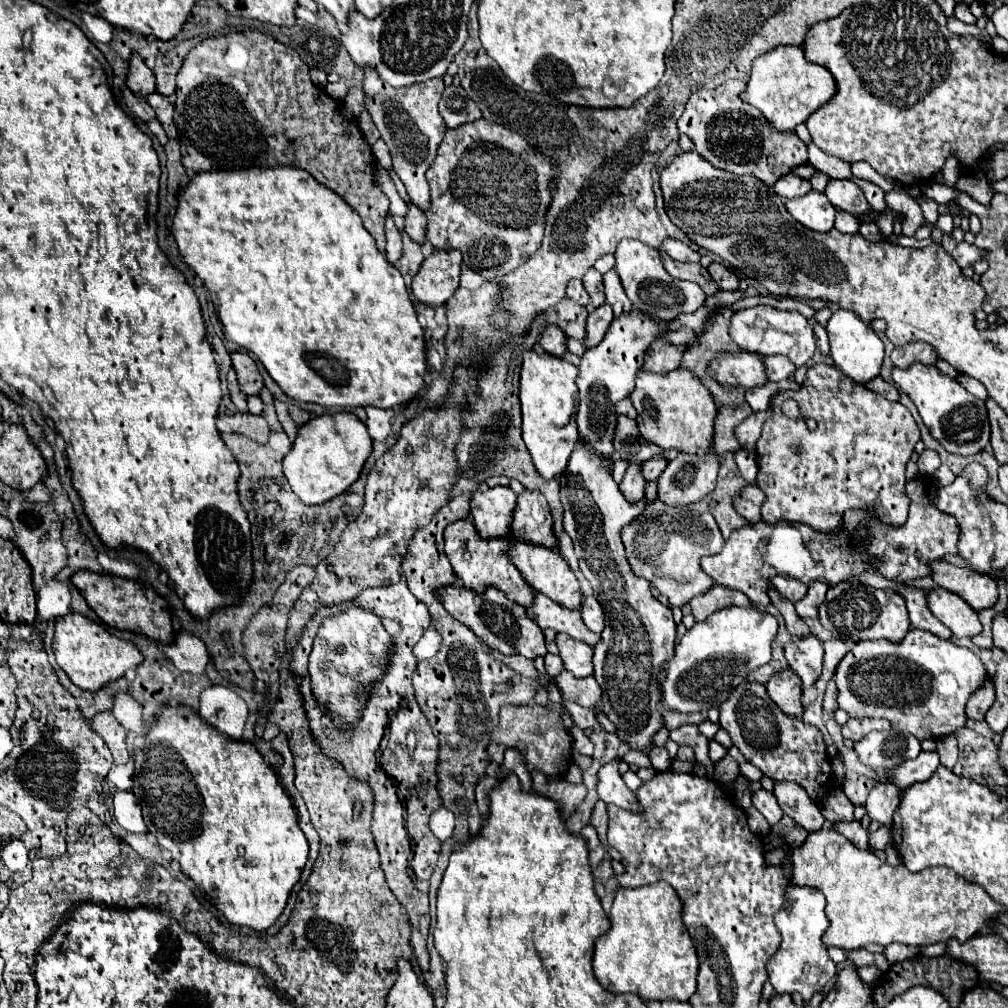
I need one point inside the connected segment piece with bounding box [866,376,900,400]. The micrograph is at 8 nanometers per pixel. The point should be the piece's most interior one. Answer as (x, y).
(879, 384)

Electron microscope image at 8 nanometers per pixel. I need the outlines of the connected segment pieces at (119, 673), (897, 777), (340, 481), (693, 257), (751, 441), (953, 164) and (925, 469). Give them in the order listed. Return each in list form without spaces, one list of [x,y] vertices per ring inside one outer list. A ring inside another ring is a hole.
[[[70,612],[56,620],[54,632],[54,654],[58,666],[70,676],[70,680],[82,690],[98,690],[104,684],[122,678],[128,668],[142,664],[144,656],[134,642],[118,638],[106,630],[106,626],[96,624],[94,620]]]
[[[920,752],[918,758],[914,760],[906,760],[906,764],[902,764],[902,768],[894,768],[888,772],[888,780],[900,788],[908,788],[910,784],[928,780],[934,770],[940,766],[940,758],[938,752]]]
[[[352,412],[324,414],[300,426],[292,450],[284,456],[284,474],[304,504],[324,504],[348,490],[358,480],[366,458],[372,452],[368,428]]]
[[[674,238],[664,240],[662,252],[666,252],[668,256],[672,256],[674,260],[680,260],[680,262],[700,262],[700,254],[696,250],[692,250],[688,244],[674,240]]]
[[[770,408],[764,410],[764,412],[754,412],[752,416],[748,416],[742,424],[738,424],[734,428],[734,436],[736,436],[736,440],[740,442],[740,446],[744,450],[748,450],[748,452],[754,450],[754,444],[756,444],[756,440],[760,436],[762,424],[764,424],[764,420],[766,420],[768,414],[770,414]]]
[[[951,154],[947,158],[941,173],[947,186],[950,187],[955,186],[958,179],[960,178],[960,174],[959,174],[959,162],[954,156],[954,154]]]
[[[926,448],[926,450],[920,454],[920,458],[918,458],[918,468],[920,468],[920,472],[926,474],[926,476],[932,476],[932,474],[938,470],[938,466],[940,466],[940,456],[938,456],[934,450]]]

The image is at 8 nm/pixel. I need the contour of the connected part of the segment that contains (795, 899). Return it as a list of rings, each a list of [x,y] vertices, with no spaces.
[[[790,856],[782,858],[782,872],[788,880],[784,892],[784,906],[774,914],[774,924],[782,934],[782,944],[766,964],[766,972],[776,994],[802,994],[802,998],[808,1002],[816,992],[822,992],[826,982],[836,974],[836,966],[830,960],[828,950],[822,942],[822,936],[830,926],[830,920],[824,914],[824,894],[818,888],[798,886],[792,882]]]

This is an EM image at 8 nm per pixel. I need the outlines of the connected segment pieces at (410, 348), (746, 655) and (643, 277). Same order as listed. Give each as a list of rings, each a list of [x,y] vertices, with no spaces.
[[[290,166],[198,172],[178,196],[178,210],[172,222],[172,234],[186,264],[202,278],[204,286],[212,292],[212,302],[224,326],[226,338],[254,352],[286,396],[298,402],[314,402],[320,406],[376,406],[390,410],[396,406],[406,406],[426,388],[424,378],[428,374],[428,364],[424,328],[416,318],[416,310],[410,302],[402,274],[378,252],[376,242],[362,226],[360,216],[336,192],[318,184],[318,180],[314,180],[308,172]]]
[[[730,606],[714,612],[704,622],[696,622],[676,644],[674,658],[666,664],[662,684],[662,704],[680,712],[704,712],[728,700],[732,688],[748,678],[750,672],[772,660],[772,642],[778,632],[776,616],[756,606]]]
[[[624,238],[620,240],[614,256],[616,256],[616,272],[620,274],[626,296],[632,300],[634,308],[650,312],[652,316],[658,316],[662,320],[674,320],[676,316],[694,312],[704,304],[706,294],[702,292],[702,288],[698,288],[698,284],[676,280],[666,272],[658,248],[652,248],[640,240]]]

